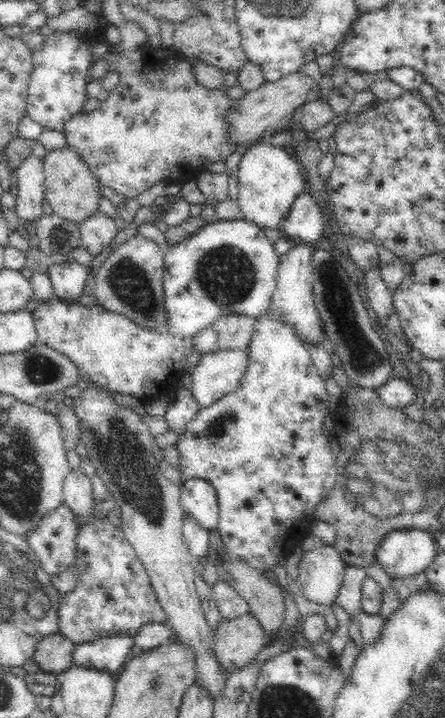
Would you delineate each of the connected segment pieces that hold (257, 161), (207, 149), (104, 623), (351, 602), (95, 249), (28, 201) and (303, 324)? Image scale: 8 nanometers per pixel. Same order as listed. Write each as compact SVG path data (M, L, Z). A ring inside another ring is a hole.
M256 141L242 153L236 175L239 182L240 214L243 218L262 230L277 230L282 233L286 216L306 186L304 171L293 153L284 147Z
M142 43L139 47L134 48L134 50L128 50L128 48L122 48L120 44L109 44L108 50L102 54L102 60L108 64L110 72L116 72L120 76L120 82L113 87L108 93L108 97L105 98L99 105L98 108L91 112L81 115L80 117L68 119L63 126L64 134L66 135L67 146L72 149L79 157L82 162L85 162L95 178L99 183L113 188L120 196L123 198L136 198L140 196L144 190L152 188L154 184L158 182L165 182L166 185L175 183L177 185L182 185L188 180L196 180L198 175L206 169L210 164L214 162L220 162L220 160L226 160L234 150L236 150L237 144L230 139L230 117L227 114L230 108L236 110L240 103L238 99L230 98L226 88L213 89L206 88L204 84L200 84L196 80L196 66L198 58L190 57L189 55L179 52L174 48L163 48L162 46L150 46L150 44Z
M108 519L92 520L81 527L76 544L77 558L74 565L78 567L80 582L70 592L63 593L58 618L59 632L76 644L93 641L116 631L128 631L134 635L148 621L166 622L167 618L154 589L151 588L150 577L146 567L135 553L135 548L126 540L124 531L113 526Z
M348 563L345 571L346 574L335 603L342 607L347 614L350 614L354 611L361 611L361 586L367 577L367 570L364 565Z
M98 212L93 217L86 218L80 222L79 231L81 237L81 247L88 250L92 256L96 257L106 248L109 248L116 236L116 224L114 219Z
M42 159L24 160L16 170L18 193L15 196L18 230L28 242L30 249L41 253L38 235L34 232L34 222L38 222L44 212L45 202L45 172Z
M311 244L296 245L289 254L280 257L277 286L272 295L268 313L270 319L290 327L296 338L306 347L322 346L322 342L326 340L326 327L324 327L324 322L316 309L313 297L313 249L311 247Z

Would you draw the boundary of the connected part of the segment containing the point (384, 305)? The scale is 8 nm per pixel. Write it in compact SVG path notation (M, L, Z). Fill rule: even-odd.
M381 268L366 271L365 289L371 306L371 314L378 320L387 320L396 311L393 296L382 279Z

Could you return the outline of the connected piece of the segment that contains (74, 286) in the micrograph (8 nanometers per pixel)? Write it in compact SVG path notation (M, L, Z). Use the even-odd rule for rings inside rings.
M71 260L64 264L49 264L48 272L53 287L54 296L60 300L75 300L79 298L86 288L88 280L88 268Z

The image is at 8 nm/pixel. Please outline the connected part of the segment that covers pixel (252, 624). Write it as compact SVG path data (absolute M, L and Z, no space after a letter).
M251 613L233 619L221 617L214 631L213 649L228 673L253 662L256 653L268 644L258 619Z

